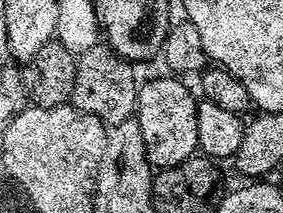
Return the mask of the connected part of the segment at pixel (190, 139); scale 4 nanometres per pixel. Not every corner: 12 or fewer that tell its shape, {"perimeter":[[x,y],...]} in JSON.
{"perimeter":[[171,74],[138,85],[152,169],[196,155],[197,100]]}

